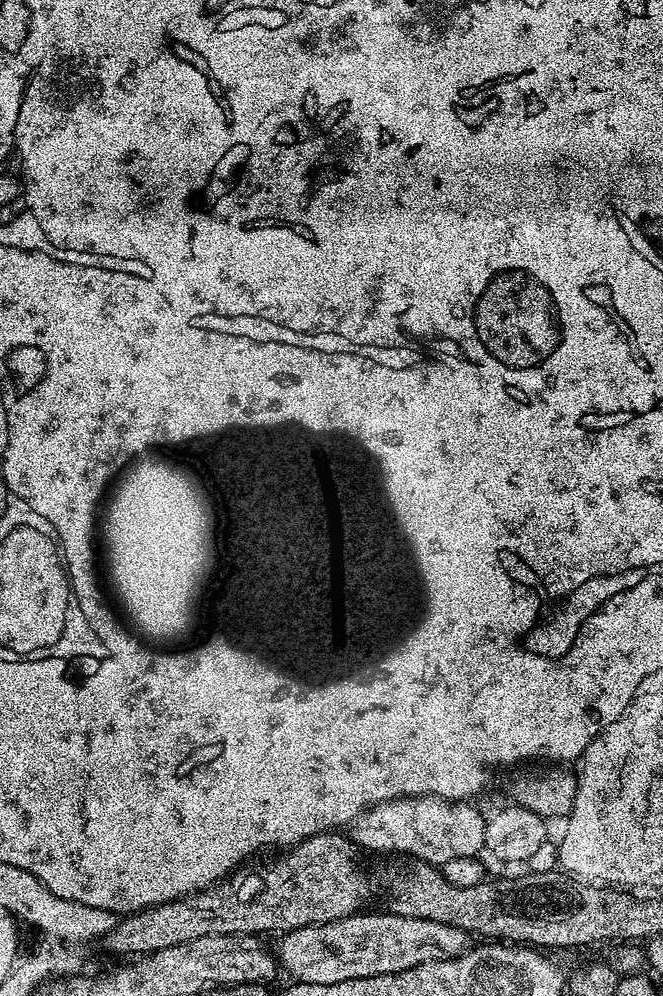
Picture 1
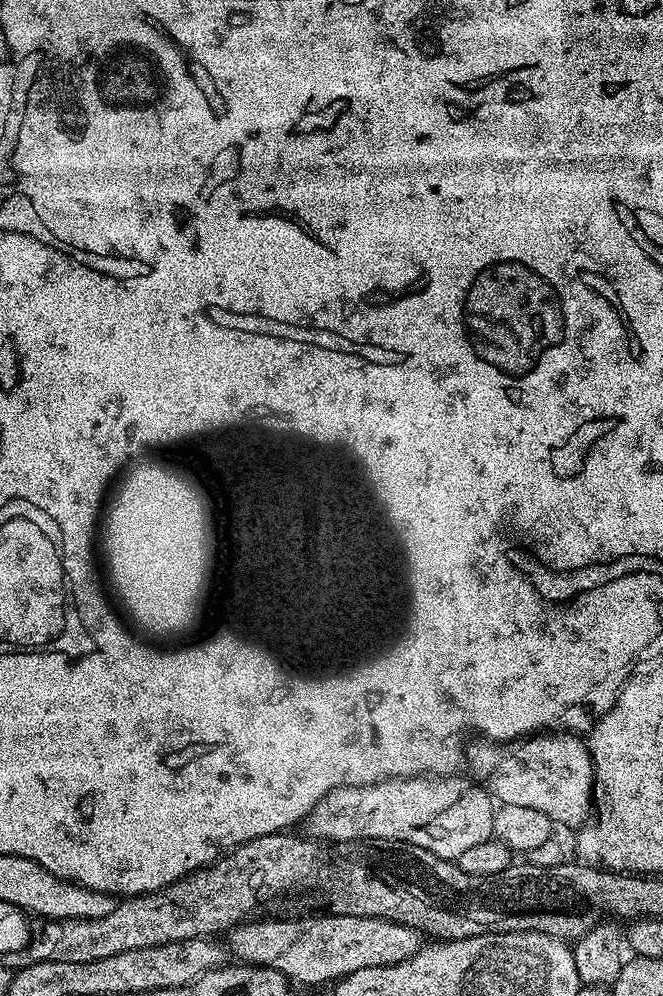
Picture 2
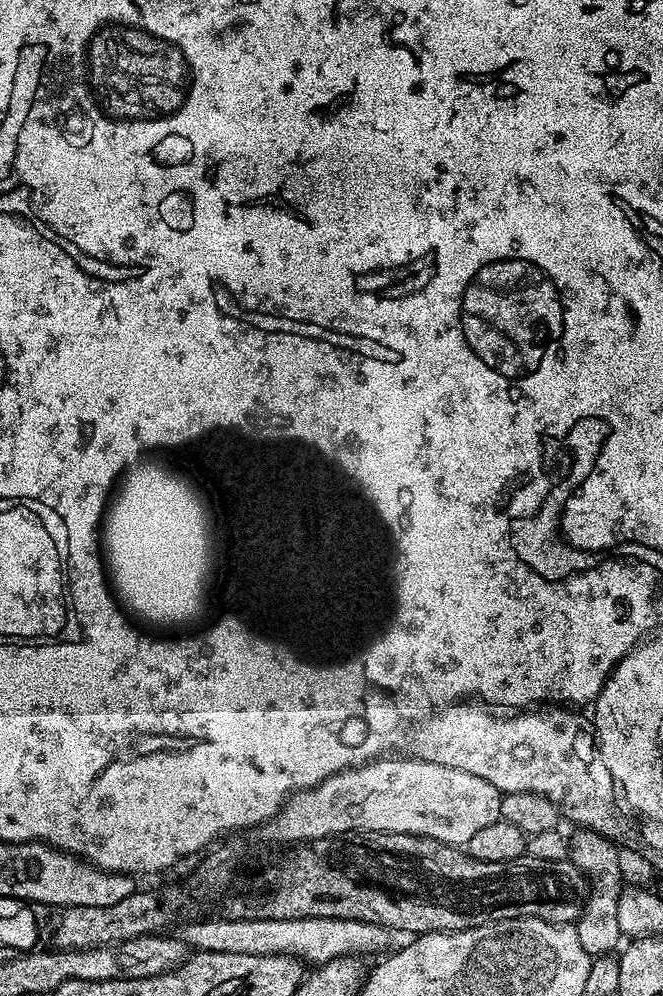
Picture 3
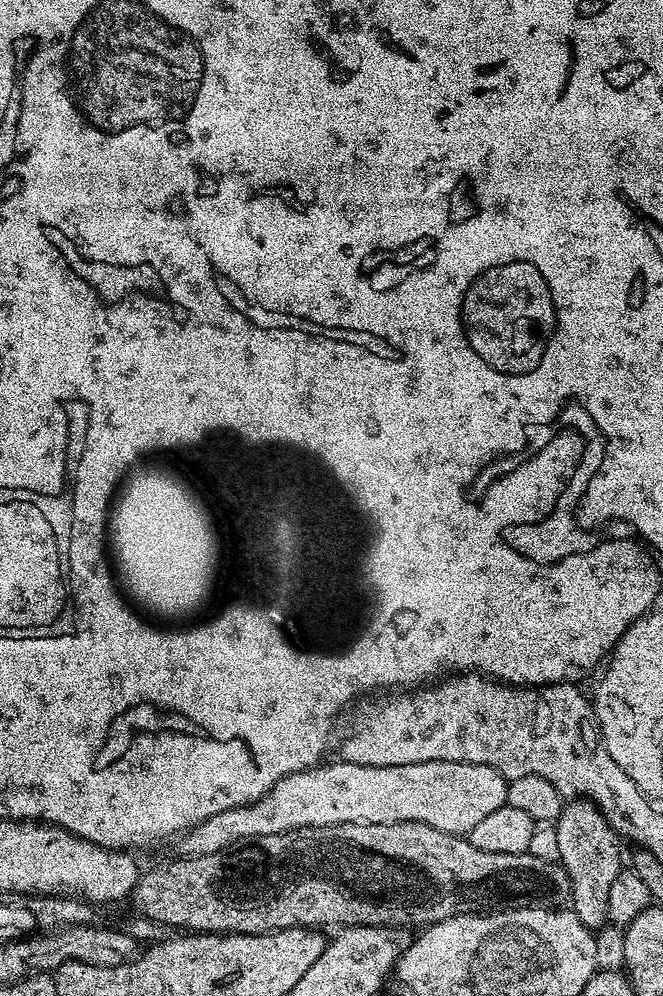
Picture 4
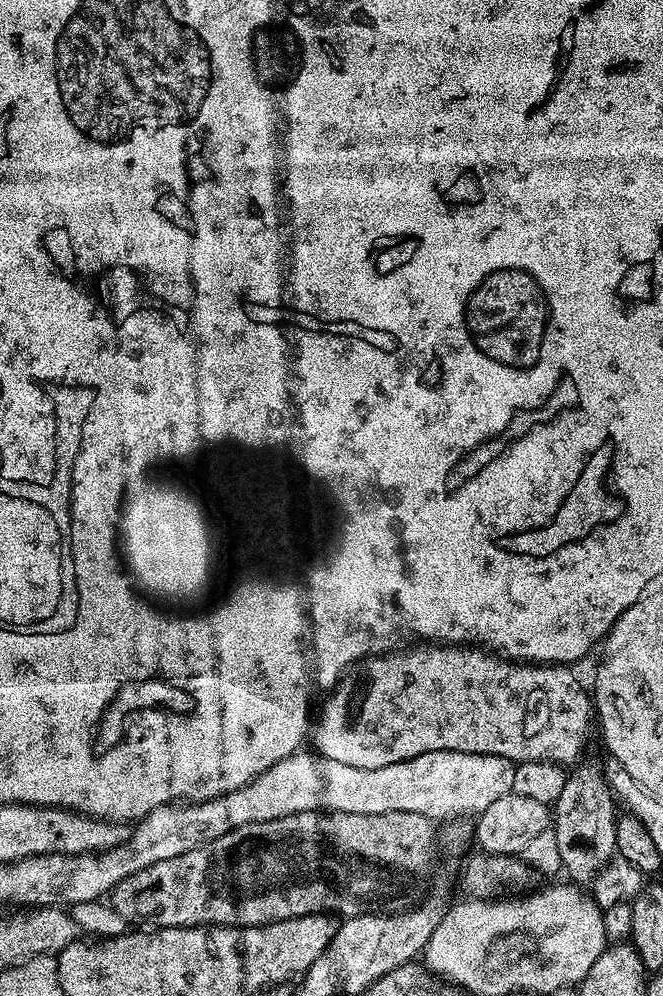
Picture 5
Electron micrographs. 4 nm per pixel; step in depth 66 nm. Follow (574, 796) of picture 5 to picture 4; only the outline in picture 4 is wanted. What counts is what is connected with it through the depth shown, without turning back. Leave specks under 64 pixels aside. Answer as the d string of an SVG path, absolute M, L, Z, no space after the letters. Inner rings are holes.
M572 798L561 807L560 816L554 822L558 834L559 863L564 865L572 882L571 911L586 927L599 930L609 923L608 899L610 886L620 877L620 833L612 829L597 804L587 798Z

